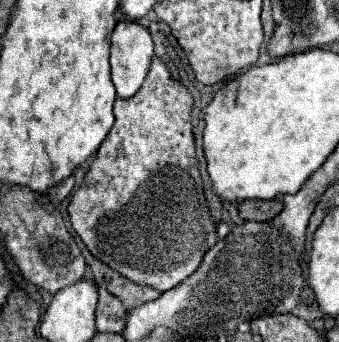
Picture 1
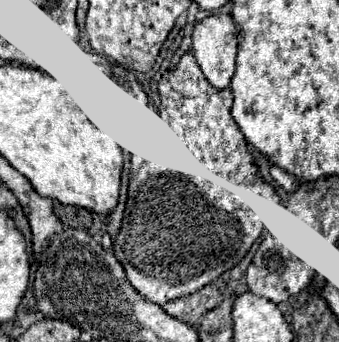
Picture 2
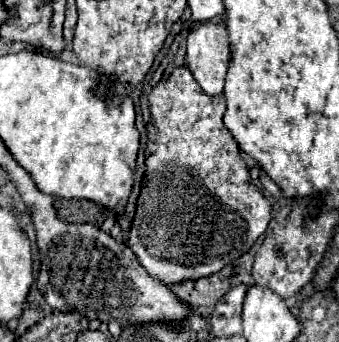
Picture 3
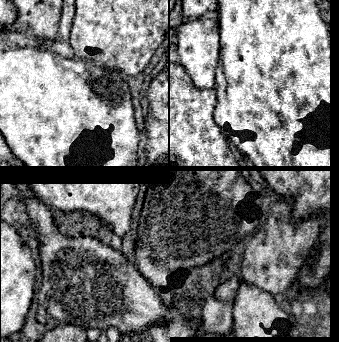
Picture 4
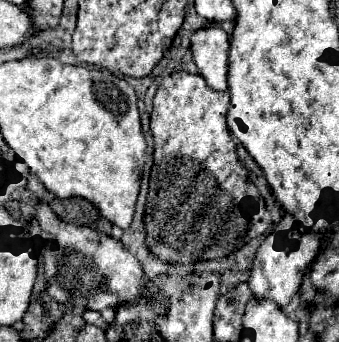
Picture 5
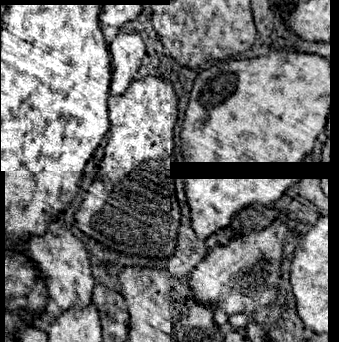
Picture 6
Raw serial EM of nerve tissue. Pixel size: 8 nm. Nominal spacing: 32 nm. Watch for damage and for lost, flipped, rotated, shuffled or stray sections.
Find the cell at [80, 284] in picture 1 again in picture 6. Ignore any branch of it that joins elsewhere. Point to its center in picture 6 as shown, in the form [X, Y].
[75, 339]

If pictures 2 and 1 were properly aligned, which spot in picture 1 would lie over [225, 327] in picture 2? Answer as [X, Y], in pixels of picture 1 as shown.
[102, 314]

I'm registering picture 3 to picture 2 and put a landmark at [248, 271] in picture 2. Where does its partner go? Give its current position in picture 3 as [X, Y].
[255, 263]

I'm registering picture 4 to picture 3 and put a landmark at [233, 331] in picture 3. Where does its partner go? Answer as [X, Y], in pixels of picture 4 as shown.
[224, 326]

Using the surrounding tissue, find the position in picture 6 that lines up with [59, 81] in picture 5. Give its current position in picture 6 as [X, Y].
[269, 72]

